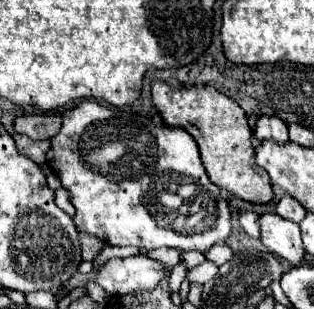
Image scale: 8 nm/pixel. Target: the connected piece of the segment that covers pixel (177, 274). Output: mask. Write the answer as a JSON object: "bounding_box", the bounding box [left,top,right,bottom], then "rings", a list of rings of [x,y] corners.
{"bounding_box":[169,260,187,292],"rings":[[[181,260],[181,262],[175,264],[173,270],[171,270],[171,278],[169,278],[169,282],[171,282],[171,292],[177,292],[177,290],[179,290],[181,282],[185,280],[185,274],[187,274],[187,264],[185,264],[185,260]]]}

